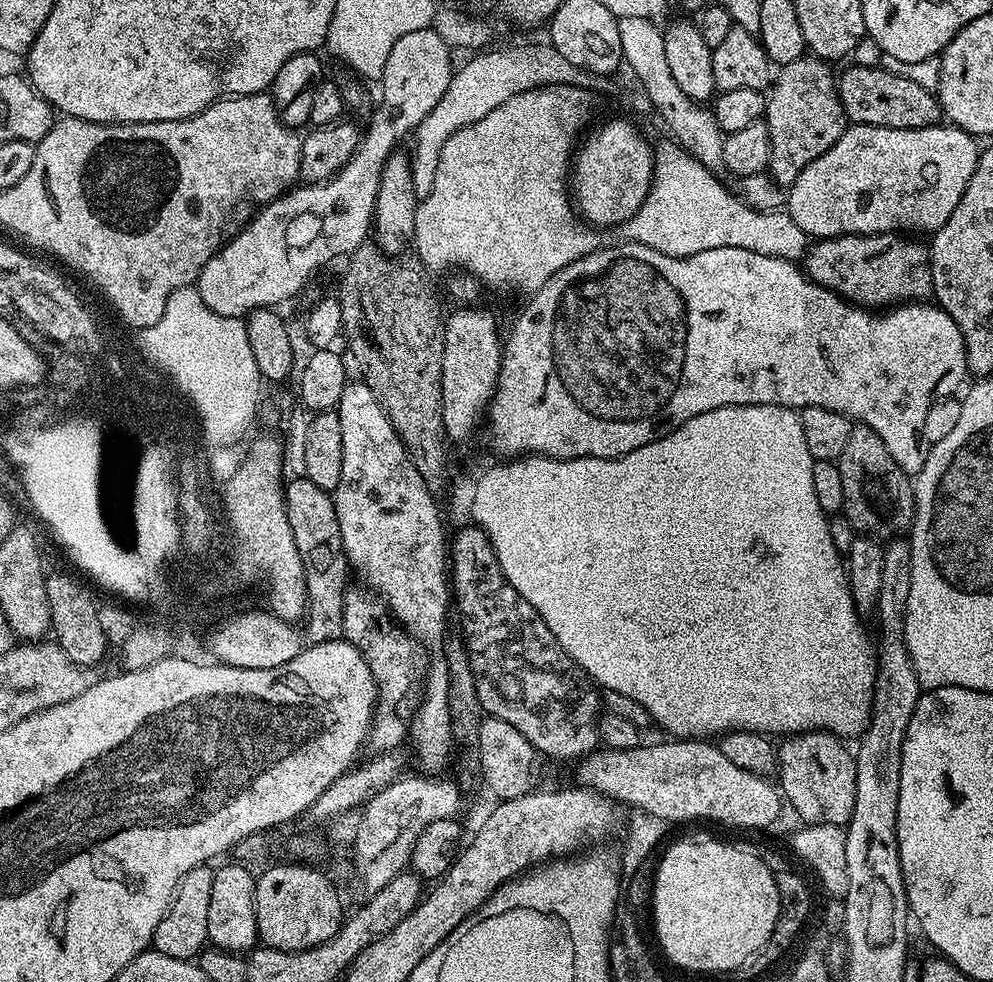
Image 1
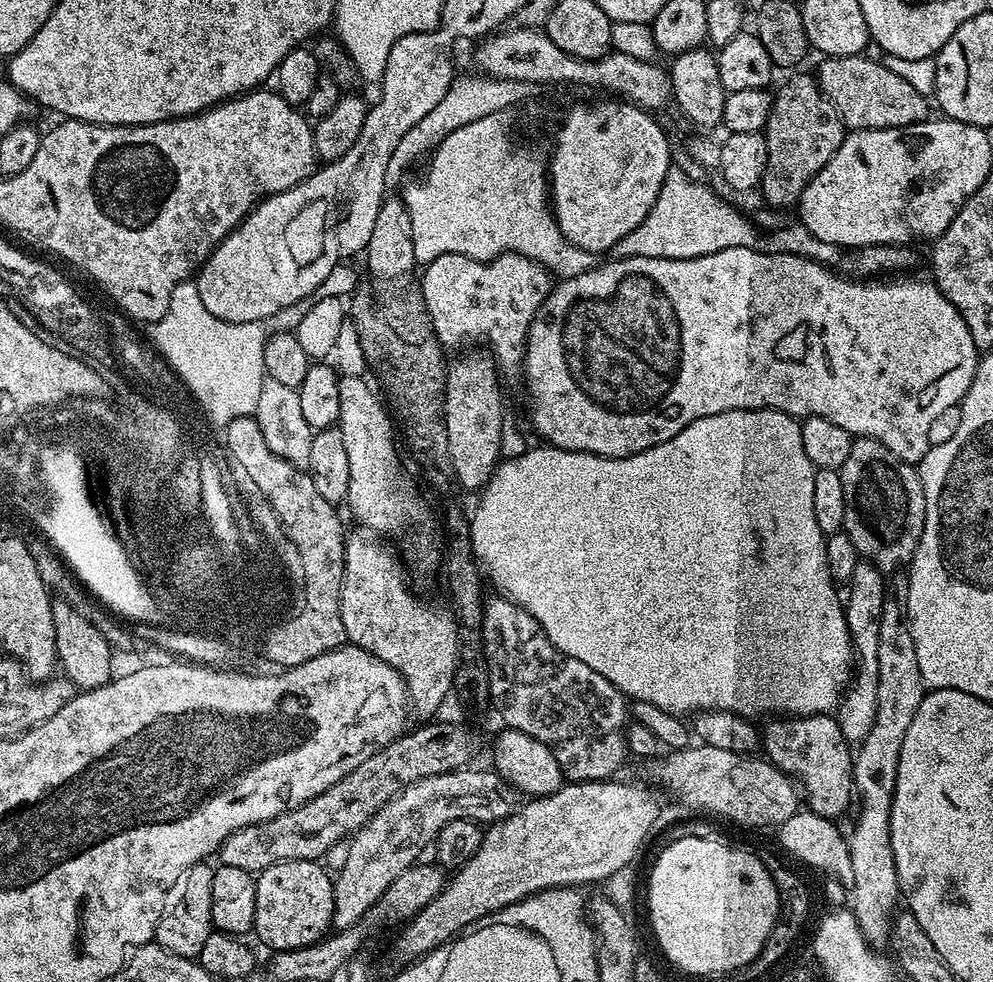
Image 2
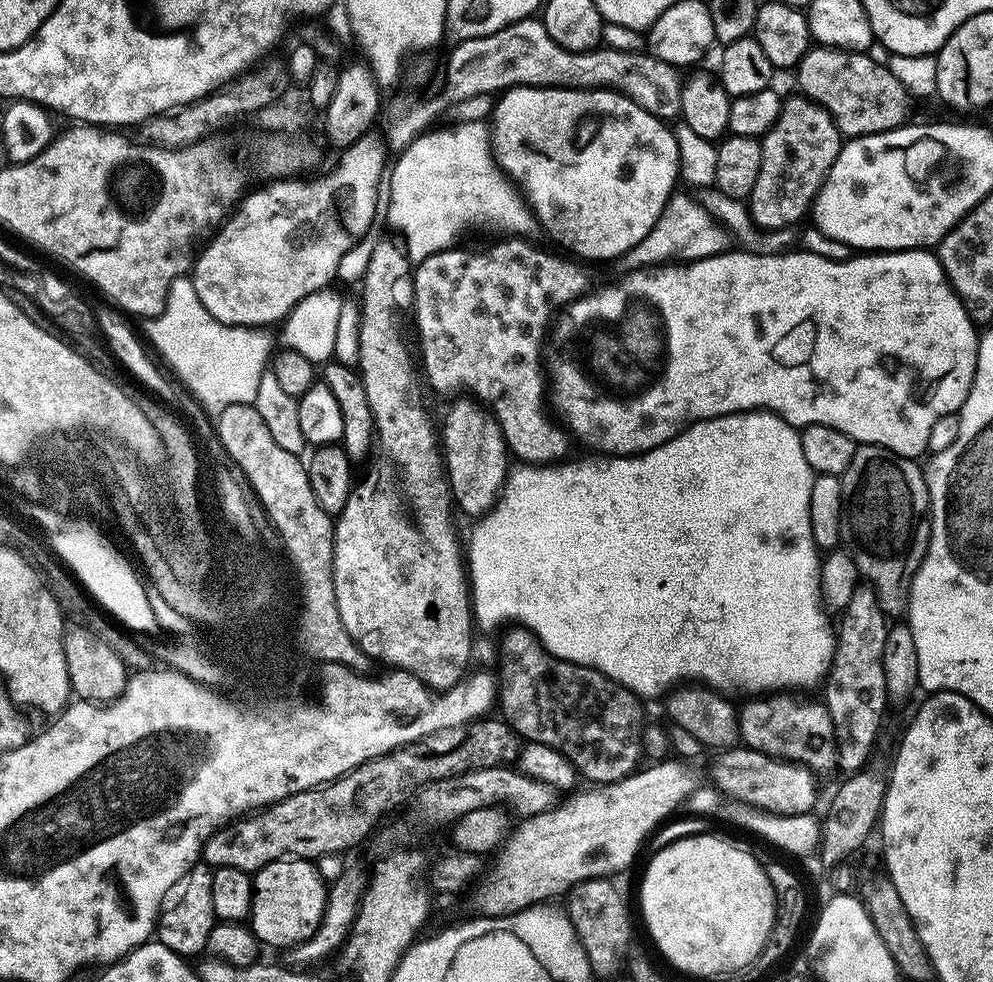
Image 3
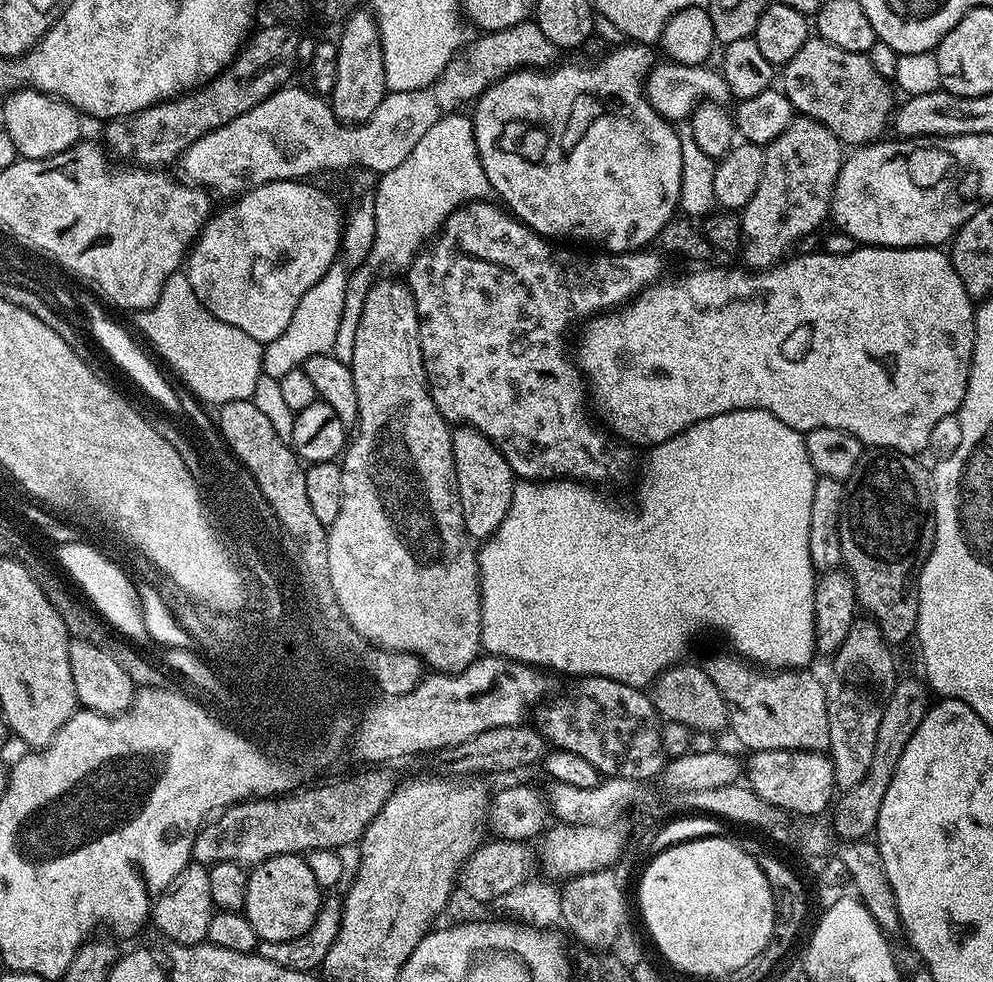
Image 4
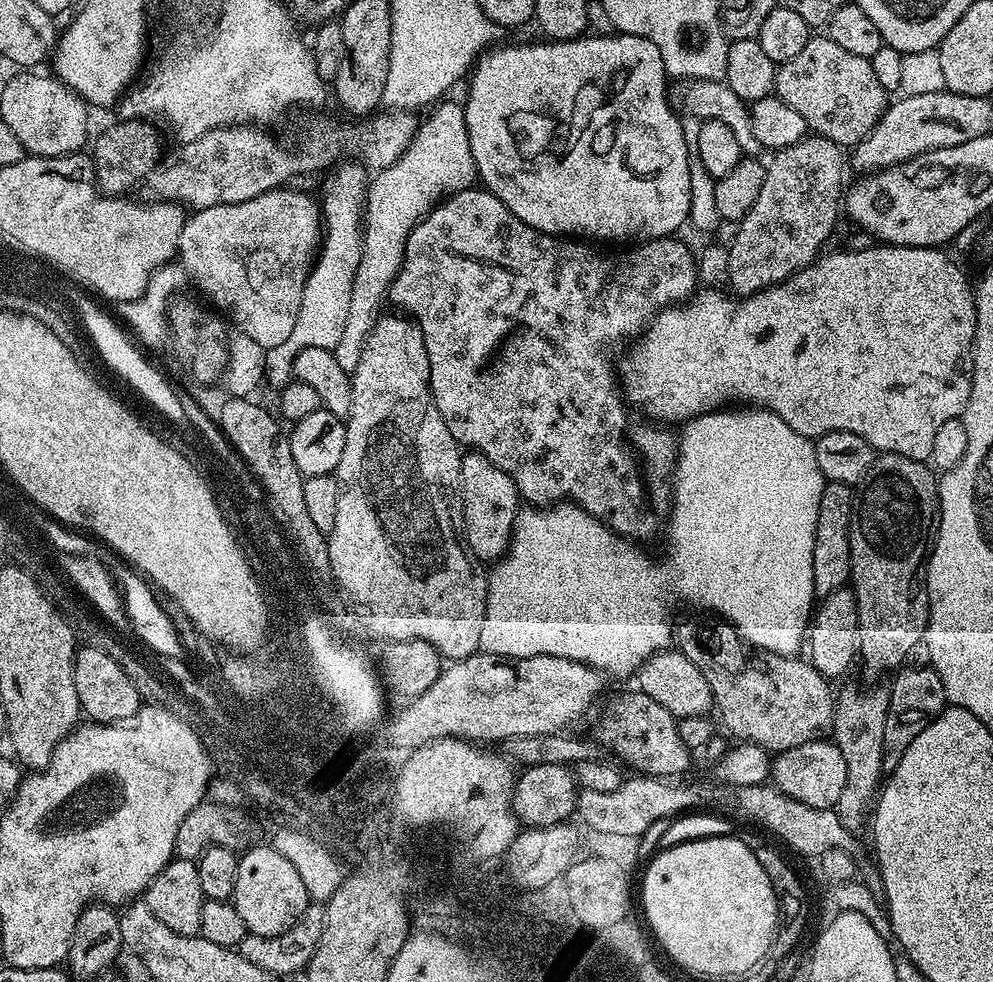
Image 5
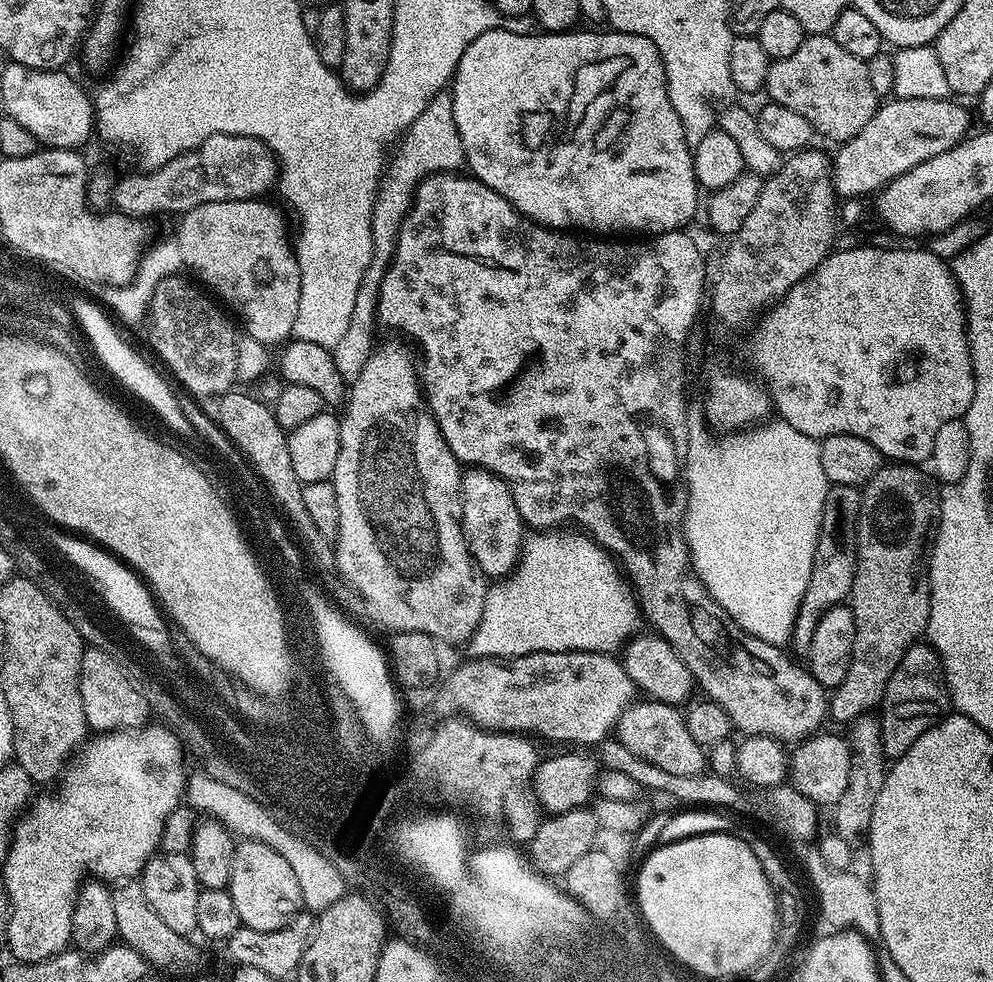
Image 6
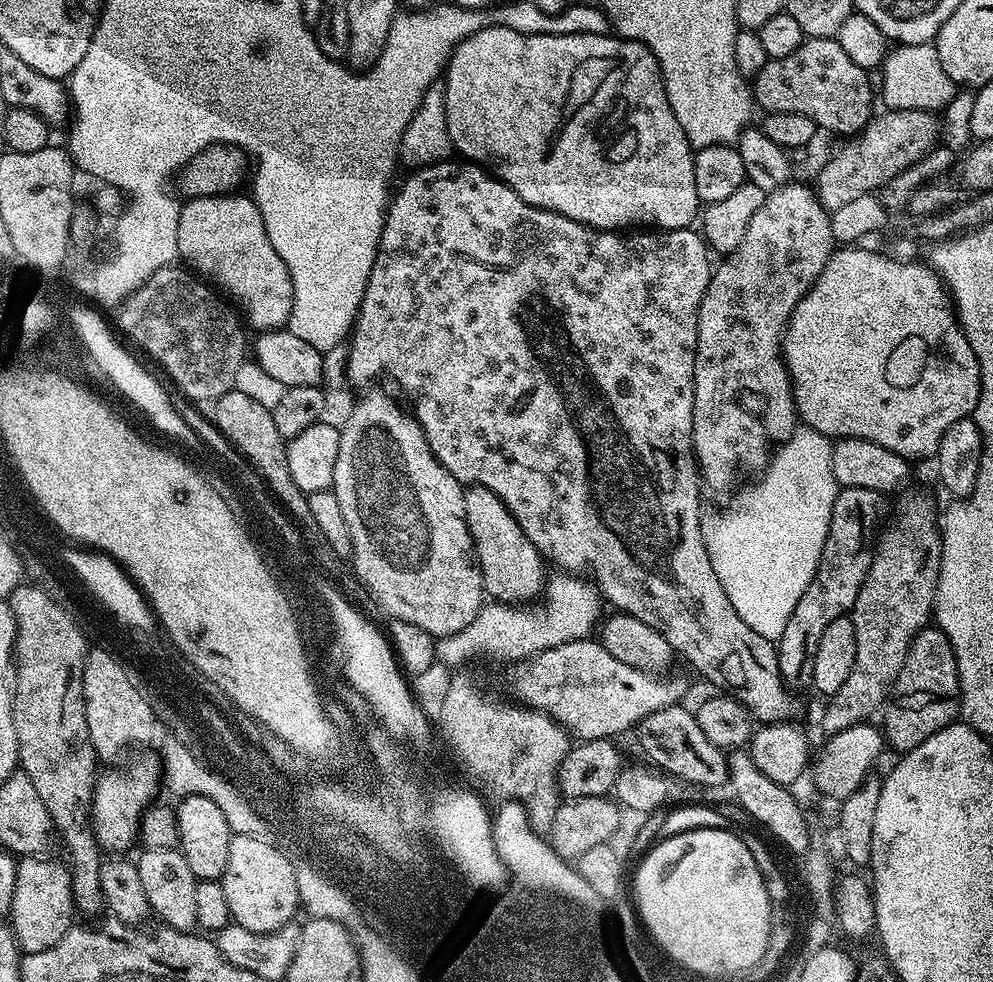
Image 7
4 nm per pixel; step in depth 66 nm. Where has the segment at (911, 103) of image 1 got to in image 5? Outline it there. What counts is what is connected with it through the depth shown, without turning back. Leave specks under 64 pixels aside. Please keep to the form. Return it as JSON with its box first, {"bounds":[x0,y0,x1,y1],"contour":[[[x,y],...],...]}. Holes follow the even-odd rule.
{"bounds":[774,34,890,146],"contour":[[[824,34],[813,35],[795,58],[790,58],[790,62],[777,67],[774,92],[782,102],[786,102],[786,106],[802,114],[815,135],[824,136],[841,146],[855,146],[865,140],[890,103],[889,93],[871,70],[870,60],[858,58],[858,54],[849,54],[843,46],[838,46],[838,42],[829,40]]]}

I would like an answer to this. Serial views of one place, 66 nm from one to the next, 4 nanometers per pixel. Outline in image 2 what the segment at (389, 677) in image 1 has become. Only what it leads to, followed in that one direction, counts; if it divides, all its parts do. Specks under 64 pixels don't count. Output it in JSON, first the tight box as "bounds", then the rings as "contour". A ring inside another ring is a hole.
{"bounds":[342,530,460,718],"contour":[[[356,530],[356,533],[354,533],[353,536],[351,533],[351,535],[349,535],[347,537],[347,539],[345,539],[345,541],[344,541],[345,557],[350,558],[347,561],[347,563],[345,563],[344,577],[342,578],[342,626],[344,627],[344,635],[346,637],[347,643],[356,644],[362,650],[366,650],[370,654],[374,654],[375,656],[377,656],[377,658],[380,659],[382,662],[386,662],[390,666],[394,666],[394,670],[396,670],[398,672],[398,674],[400,675],[400,677],[404,680],[404,687],[407,688],[409,697],[414,698],[414,704],[415,704],[415,700],[416,700],[417,706],[420,707],[421,714],[424,715],[424,718],[432,718],[432,717],[435,717],[432,715],[434,715],[435,712],[438,711],[439,708],[443,706],[444,699],[446,699],[447,696],[450,696],[450,693],[453,691],[452,683],[454,682],[456,667],[459,665],[459,644],[460,644],[459,638],[458,638],[458,630],[456,628],[457,627],[456,620],[455,620],[454,616],[452,615],[451,607],[449,607],[449,605],[447,603],[443,602],[443,604],[435,604],[435,602],[432,600],[419,600],[418,597],[411,596],[411,594],[408,593],[408,580],[406,577],[404,577],[405,565],[402,563],[402,560],[401,560],[402,565],[400,565],[399,558],[396,557],[395,554],[392,553],[391,550],[388,549],[387,546],[384,544],[387,544],[387,543],[385,543],[385,541],[383,539],[377,538],[375,535],[369,534],[367,531],[364,531],[364,530]]]}

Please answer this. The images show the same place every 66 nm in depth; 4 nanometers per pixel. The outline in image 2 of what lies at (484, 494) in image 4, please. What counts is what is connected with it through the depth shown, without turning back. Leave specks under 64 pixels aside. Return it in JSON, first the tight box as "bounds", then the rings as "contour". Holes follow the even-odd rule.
{"bounds":[444,350,504,489],"contour":[[[468,350],[447,365],[444,373],[444,421],[450,442],[450,462],[461,489],[483,489],[502,459],[504,400],[500,397],[502,377],[487,351]]]}

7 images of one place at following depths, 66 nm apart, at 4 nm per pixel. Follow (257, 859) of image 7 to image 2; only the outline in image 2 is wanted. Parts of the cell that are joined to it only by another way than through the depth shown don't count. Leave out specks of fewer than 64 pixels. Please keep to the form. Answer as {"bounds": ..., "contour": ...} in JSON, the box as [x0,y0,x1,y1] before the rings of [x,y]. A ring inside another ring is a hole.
{"bounds":[254,860,334,952],"contour":[[[284,860],[256,876],[254,936],[268,950],[289,952],[324,939],[332,928],[334,880],[328,868],[316,860]]]}

